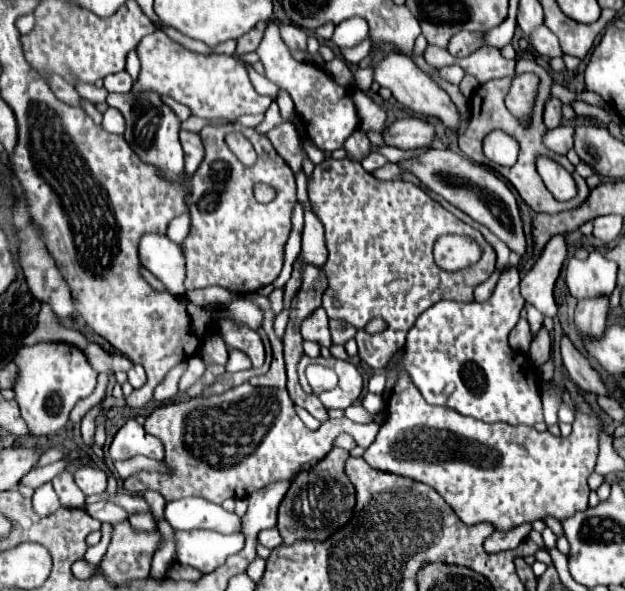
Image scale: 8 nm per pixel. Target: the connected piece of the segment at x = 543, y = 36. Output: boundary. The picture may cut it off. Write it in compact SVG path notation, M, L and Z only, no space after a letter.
M539 25L539 29L529 33L529 43L539 51L539 55L545 55L545 57L561 57L563 55L557 37L545 25Z

